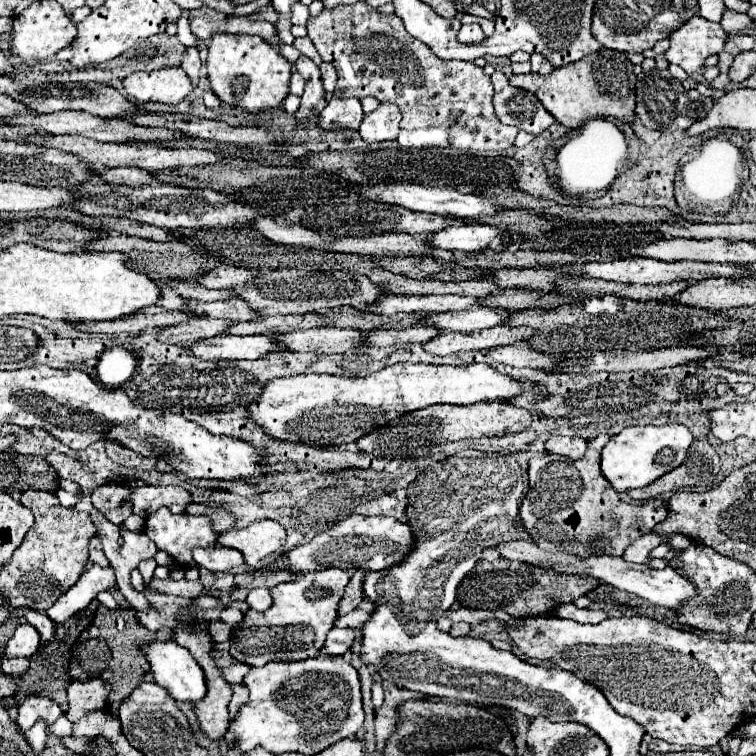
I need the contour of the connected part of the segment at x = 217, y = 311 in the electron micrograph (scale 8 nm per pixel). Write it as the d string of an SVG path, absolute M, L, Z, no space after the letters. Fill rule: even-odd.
M240 296L230 298L230 300L220 300L220 302L192 302L186 306L190 312L212 316L212 318L226 318L226 320L254 320L260 318L260 312L250 308L248 302L244 302Z

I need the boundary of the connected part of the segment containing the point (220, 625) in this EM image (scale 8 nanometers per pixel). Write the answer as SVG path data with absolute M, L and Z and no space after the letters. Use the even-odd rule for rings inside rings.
M214 620L210 622L210 632L212 632L212 640L216 642L226 642L230 640L230 632L232 632L232 624L226 624L222 620Z

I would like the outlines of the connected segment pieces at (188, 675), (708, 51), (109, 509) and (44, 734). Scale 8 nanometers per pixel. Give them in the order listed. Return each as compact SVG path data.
M174 640L152 642L142 648L154 672L154 682L170 692L178 702L198 704L204 700L206 676L198 662L186 648L180 648Z
M694 16L670 34L666 60L670 64L682 66L686 74L694 74L704 66L704 60L708 56L718 54L720 48L724 48L726 38L728 34L720 28L720 24L710 22L702 16Z
M118 476L116 480L110 480L108 484L102 484L92 490L92 504L110 522L122 524L132 514L132 508L128 502L128 496L132 494L132 490L134 490L132 482Z
M38 720L30 730L20 730L20 734L24 736L24 740L30 744L30 748L32 748L32 752L34 754L40 754L40 752L44 752L44 748L46 748L46 740L52 736L52 732L50 732L50 724L46 722L46 720Z

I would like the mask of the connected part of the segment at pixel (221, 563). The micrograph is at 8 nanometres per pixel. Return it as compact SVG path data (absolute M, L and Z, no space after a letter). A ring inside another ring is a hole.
M216 546L212 550L194 548L192 556L194 556L198 566L204 566L212 572L228 572L228 570L234 570L234 568L246 564L246 560L240 552L226 548L226 546Z

